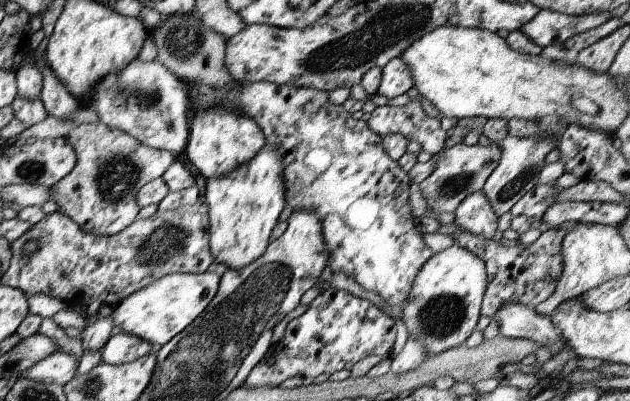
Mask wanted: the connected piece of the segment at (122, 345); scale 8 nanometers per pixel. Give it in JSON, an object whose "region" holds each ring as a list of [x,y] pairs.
{"region":[[[115,331],[101,350],[101,361],[111,366],[133,362],[151,354],[155,348],[147,340],[128,332]]]}

